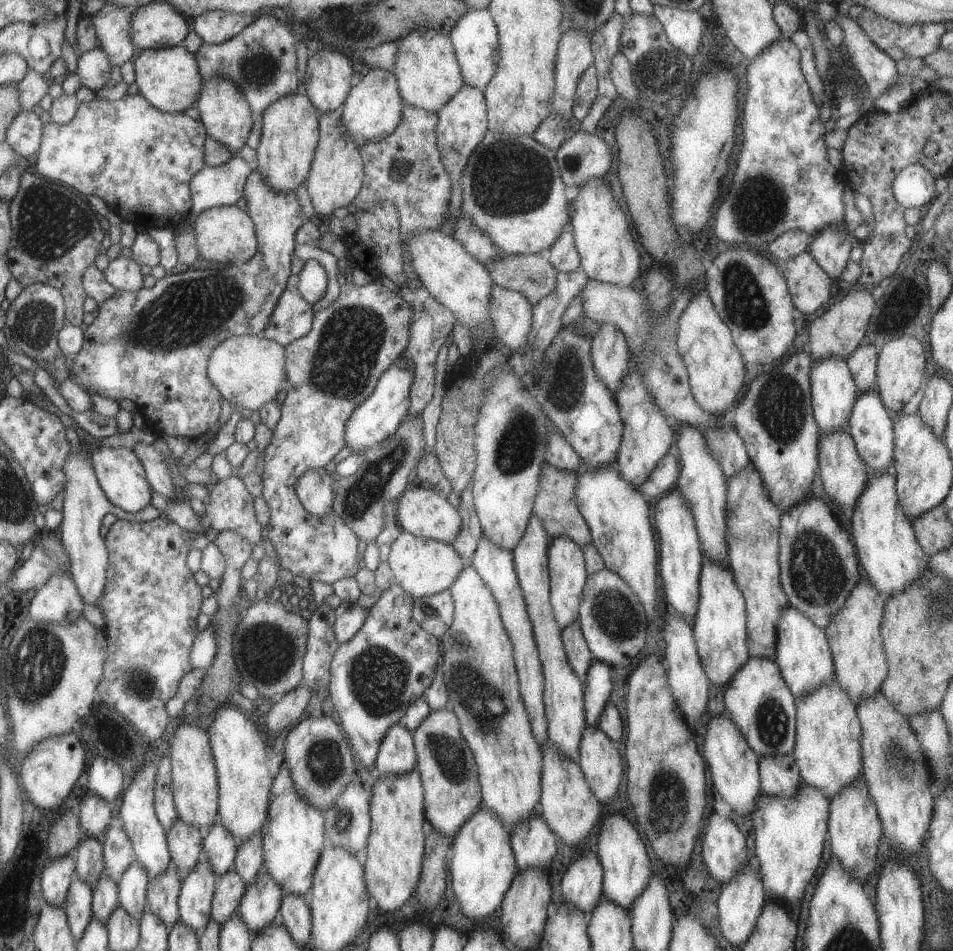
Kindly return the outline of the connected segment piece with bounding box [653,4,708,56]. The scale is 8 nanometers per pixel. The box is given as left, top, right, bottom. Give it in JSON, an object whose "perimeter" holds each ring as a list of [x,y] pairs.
{"perimeter":[[[655,4],[653,15],[662,23],[670,42],[688,56],[698,56],[698,45],[704,34],[707,14],[683,11],[668,5]]]}

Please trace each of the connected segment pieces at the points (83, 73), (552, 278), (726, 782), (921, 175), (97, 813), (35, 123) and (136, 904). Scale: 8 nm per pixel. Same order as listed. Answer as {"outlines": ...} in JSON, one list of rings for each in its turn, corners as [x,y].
{"outlines":[[[[97,46],[92,50],[83,52],[77,58],[78,74],[81,86],[87,86],[97,92],[103,89],[110,80],[112,66],[109,56],[102,47]]],[[[545,253],[506,254],[489,272],[494,283],[518,291],[532,307],[556,288],[558,274]]],[[[727,710],[711,716],[707,726],[703,749],[704,758],[710,765],[712,784],[723,800],[730,804],[734,814],[746,816],[753,811],[758,795],[762,793],[759,756],[750,748],[746,737],[730,718]]],[[[908,165],[893,180],[895,199],[905,208],[925,210],[933,199],[936,179],[922,165]]],[[[87,790],[78,813],[80,822],[88,837],[103,838],[105,830],[110,827],[112,808],[107,800]]],[[[32,109],[20,111],[8,127],[5,141],[20,156],[32,156],[42,144],[43,124]]],[[[134,859],[117,882],[119,902],[133,917],[138,920],[148,907],[147,884],[150,876],[147,870]]]]}

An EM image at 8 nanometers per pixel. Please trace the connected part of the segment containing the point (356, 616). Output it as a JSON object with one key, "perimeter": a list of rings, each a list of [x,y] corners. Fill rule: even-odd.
{"perimeter":[[[342,601],[335,610],[334,630],[341,645],[356,636],[368,618],[369,608],[360,606],[358,601]]]}

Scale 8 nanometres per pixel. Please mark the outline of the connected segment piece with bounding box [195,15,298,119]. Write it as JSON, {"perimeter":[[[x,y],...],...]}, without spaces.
{"perimeter":[[[266,15],[254,19],[242,32],[226,42],[217,45],[203,42],[195,57],[203,84],[216,75],[232,79],[241,88],[252,109],[253,118],[257,119],[278,98],[298,92],[296,43],[292,29],[276,17]]]}

